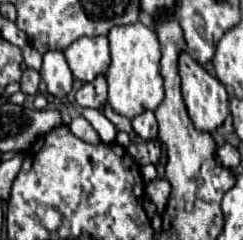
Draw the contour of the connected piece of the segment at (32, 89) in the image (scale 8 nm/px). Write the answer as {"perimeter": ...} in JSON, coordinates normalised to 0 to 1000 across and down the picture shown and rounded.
{"perimeter":[[[103,288],[103,296],[95,296],[95,321],[86,321],[86,338],[78,338],[86,379],[95,379],[103,396],[144,396],[152,371],[160,371],[160,338],[169,338],[169,321],[160,321],[160,304],[152,304],[144,288]]]}

